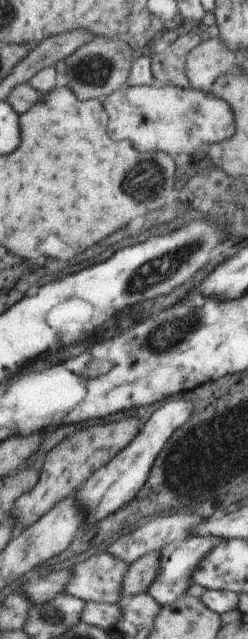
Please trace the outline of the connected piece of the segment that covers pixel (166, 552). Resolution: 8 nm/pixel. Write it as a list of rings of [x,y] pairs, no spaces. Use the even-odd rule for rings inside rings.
[[[193,535],[185,540],[178,539],[177,542],[164,546],[160,556],[160,572],[152,582],[147,594],[150,599],[155,599],[162,607],[174,603],[179,597],[187,594],[187,589],[193,584],[192,574],[200,566],[200,562],[212,551],[219,543],[224,542],[224,538],[218,536],[199,536]]]

